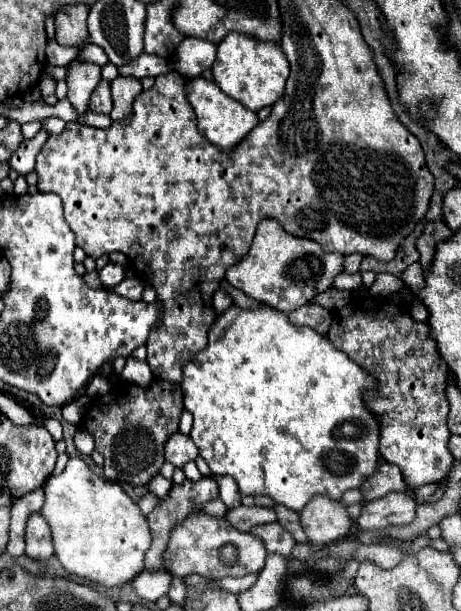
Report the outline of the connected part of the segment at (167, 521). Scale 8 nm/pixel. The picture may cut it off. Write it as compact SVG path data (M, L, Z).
M209 476L209 478L201 478L201 480L197 480L197 482L185 480L183 484L173 486L173 490L171 490L171 494L169 494L167 498L159 500L159 504L155 506L155 510L147 516L149 526L151 526L151 532L153 532L153 544L151 544L151 548L149 548L147 556L145 556L145 568L149 568L149 570L155 570L155 568L163 570L161 556L163 556L163 552L165 552L165 548L167 548L167 540L169 540L171 528L173 528L175 524L179 524L181 520L185 520L189 514L199 512L199 510L203 508L203 504L209 502L211 498L215 498L215 496L217 496L217 480L215 480L213 476Z

